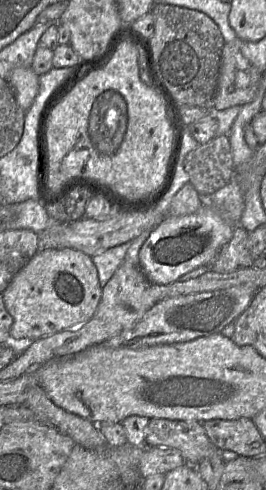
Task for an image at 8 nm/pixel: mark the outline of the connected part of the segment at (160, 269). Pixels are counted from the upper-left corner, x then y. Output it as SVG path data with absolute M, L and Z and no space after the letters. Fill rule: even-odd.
M203 206L195 213L165 218L151 230L138 254L138 266L151 284L168 285L204 265L210 265L219 250L233 236L237 224L223 220L210 208Z

